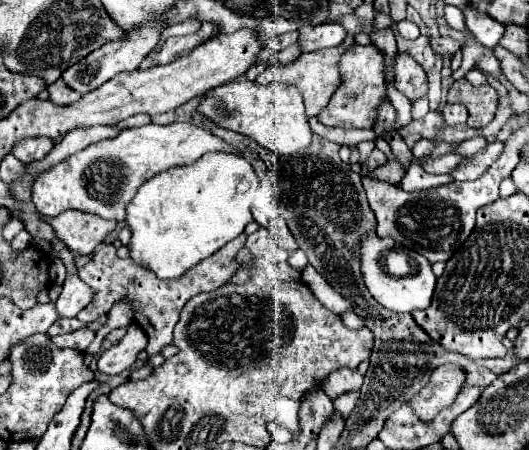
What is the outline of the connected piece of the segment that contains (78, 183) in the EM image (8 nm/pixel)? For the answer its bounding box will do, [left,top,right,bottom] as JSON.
[33,122,241,222]

